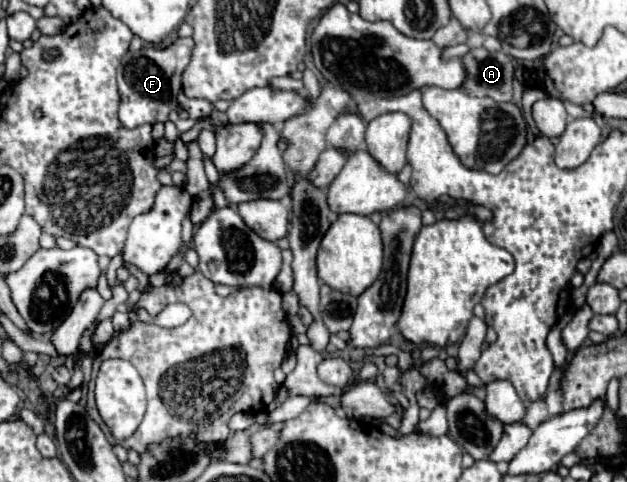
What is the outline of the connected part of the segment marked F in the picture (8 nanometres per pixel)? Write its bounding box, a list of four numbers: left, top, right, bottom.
[117,38,193,128]

